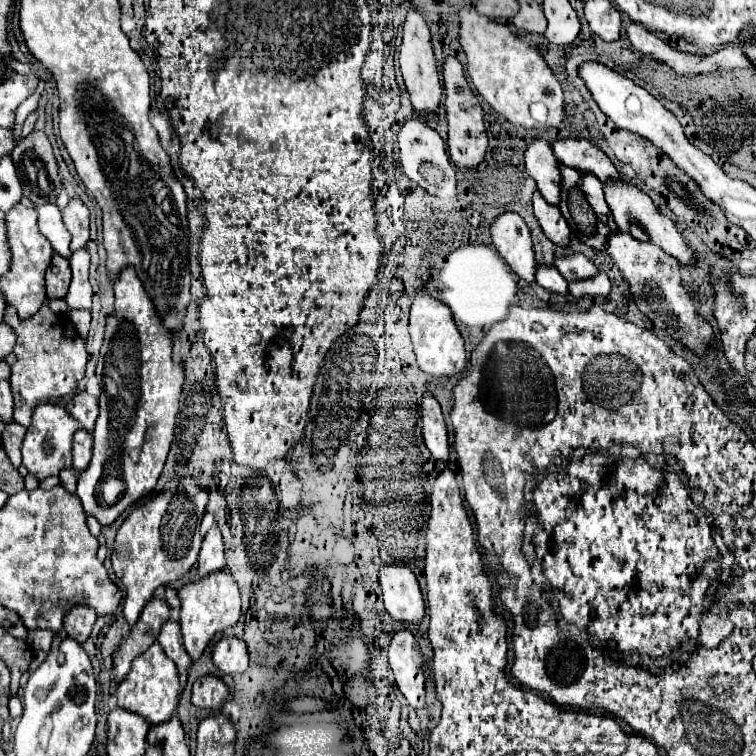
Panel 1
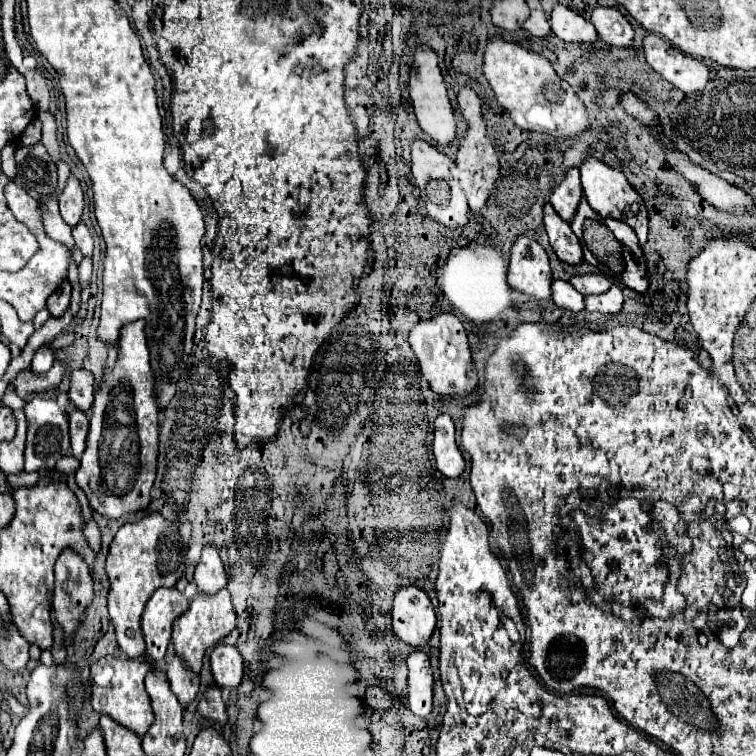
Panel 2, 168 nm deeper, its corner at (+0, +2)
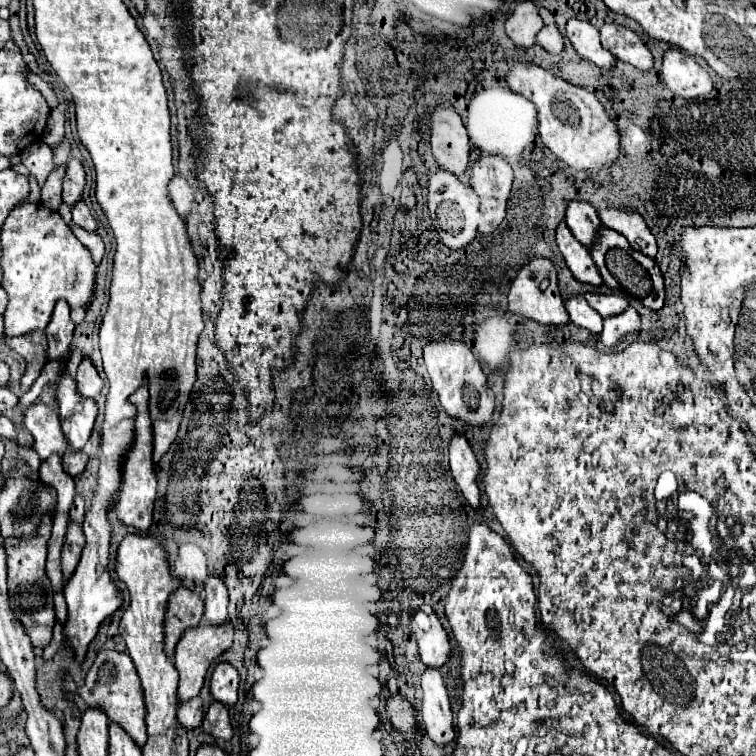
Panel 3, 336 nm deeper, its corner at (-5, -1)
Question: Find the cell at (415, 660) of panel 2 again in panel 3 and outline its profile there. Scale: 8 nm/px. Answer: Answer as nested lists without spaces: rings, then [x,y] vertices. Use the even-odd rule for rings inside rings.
[[[426,668],[422,674],[422,724],[426,734],[440,746],[454,740],[454,726],[452,726],[452,710],[446,686],[442,676],[436,668]]]

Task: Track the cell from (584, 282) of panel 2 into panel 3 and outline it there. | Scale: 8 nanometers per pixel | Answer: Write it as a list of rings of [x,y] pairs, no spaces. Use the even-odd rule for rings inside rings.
[[[586,292],[584,298],[588,300],[588,304],[590,304],[602,318],[608,318],[610,314],[620,314],[620,312],[626,310],[626,306],[628,306],[628,300],[624,298],[622,292],[610,292],[610,294]]]

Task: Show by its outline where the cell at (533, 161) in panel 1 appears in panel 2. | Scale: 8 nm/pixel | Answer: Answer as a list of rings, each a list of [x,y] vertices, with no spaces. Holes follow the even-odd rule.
[[[569,169],[561,185],[553,191],[551,205],[555,207],[559,217],[569,223],[569,219],[573,219],[573,211],[577,211],[577,203],[581,201],[581,197],[583,197],[583,191],[579,181],[579,171]]]

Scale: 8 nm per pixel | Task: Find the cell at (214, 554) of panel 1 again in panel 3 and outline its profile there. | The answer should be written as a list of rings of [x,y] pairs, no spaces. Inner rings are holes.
[[[208,574],[204,582],[204,592],[204,620],[210,624],[222,624],[224,620],[228,620],[228,590],[222,576]]]

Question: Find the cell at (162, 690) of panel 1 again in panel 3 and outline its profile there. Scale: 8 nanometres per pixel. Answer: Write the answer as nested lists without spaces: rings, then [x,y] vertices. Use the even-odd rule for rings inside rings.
[[[116,650],[98,652],[92,668],[88,670],[86,684],[78,690],[78,694],[86,700],[88,706],[92,706],[92,708],[102,706],[106,716],[110,720],[114,720],[116,724],[120,724],[140,748],[146,744],[146,704],[144,704],[144,694],[142,694],[140,678],[136,674],[132,658],[126,652],[116,652]]]

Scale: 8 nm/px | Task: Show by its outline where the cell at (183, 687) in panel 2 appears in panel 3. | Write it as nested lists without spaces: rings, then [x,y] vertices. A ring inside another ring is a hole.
[[[192,698],[178,704],[178,720],[182,726],[196,728],[202,724],[202,718],[204,718],[204,710],[200,698]]]

